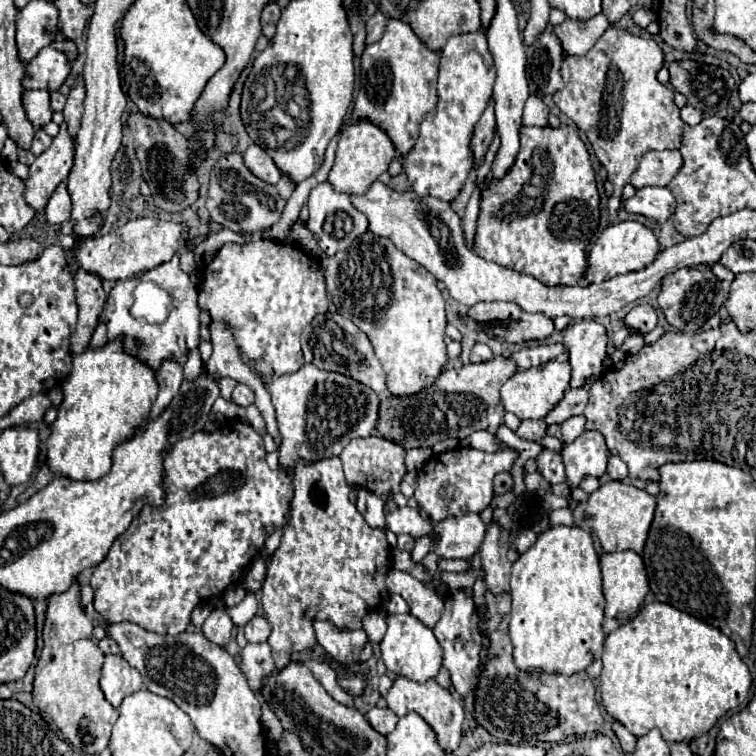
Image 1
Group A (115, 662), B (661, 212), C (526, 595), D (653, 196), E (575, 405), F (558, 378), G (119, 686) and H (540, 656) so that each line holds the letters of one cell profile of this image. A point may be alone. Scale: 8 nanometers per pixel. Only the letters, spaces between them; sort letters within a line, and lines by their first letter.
A G
B D
C H
E
F

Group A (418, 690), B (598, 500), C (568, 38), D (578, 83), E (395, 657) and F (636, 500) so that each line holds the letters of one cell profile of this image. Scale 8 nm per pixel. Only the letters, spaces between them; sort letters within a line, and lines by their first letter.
A
B F
C
D
E

